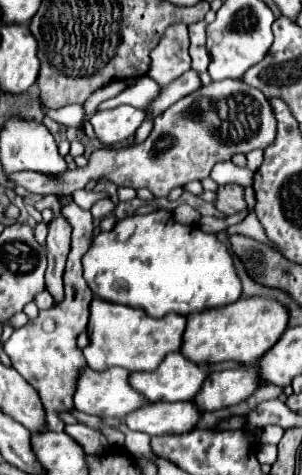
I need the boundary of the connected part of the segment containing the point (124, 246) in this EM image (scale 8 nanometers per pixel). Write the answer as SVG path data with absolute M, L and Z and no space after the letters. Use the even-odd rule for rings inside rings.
M155 210L149 214L133 214L117 220L113 230L99 232L83 256L83 276L95 296L133 308L145 308L153 318L169 312L187 316L209 308L221 308L241 298L241 282L235 274L233 260L225 244L215 234L199 230L199 226L183 226L175 222L171 210Z

